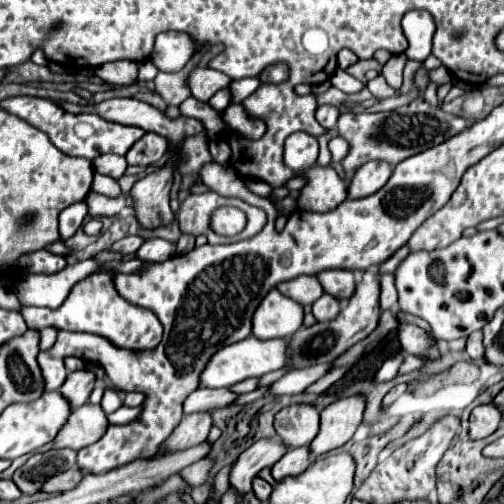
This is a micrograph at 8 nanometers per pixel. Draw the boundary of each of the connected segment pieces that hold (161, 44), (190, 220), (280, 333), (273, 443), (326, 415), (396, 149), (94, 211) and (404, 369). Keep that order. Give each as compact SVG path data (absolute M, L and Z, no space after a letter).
M164 32L156 38L150 60L162 72L178 72L196 54L198 42L186 32Z
M212 191L202 194L190 194L178 210L178 220L182 226L182 232L186 234L206 234L206 228L210 226L214 210L222 206L236 206L240 208L246 216L248 210L244 210L244 202L236 198L220 198L220 195Z
M274 288L252 316L252 336L260 340L288 338L302 326L302 316L302 306Z
M272 438L258 440L246 452L242 452L230 470L230 486L236 490L238 498L252 492L254 476L258 476L262 468L278 462L286 452L288 448L282 448L282 442Z
M362 396L344 398L326 406L320 414L320 432L310 444L312 458L318 458L346 444L360 426L362 412L364 412Z
M416 98L410 106L398 108L394 112L342 114L338 118L338 134L350 144L350 150L340 164L344 172L354 172L368 160L382 160L390 166L396 166L398 162L462 132L466 126L468 122L464 118L446 114L440 108L432 108L428 102L424 102L424 98Z
M92 190L86 198L86 204L88 204L90 216L116 216L116 214L126 213L126 207L127 216L132 214L132 210L126 206L126 196L124 194L116 198L109 198Z
M406 356L406 358L404 358L404 362L402 362L402 366L400 366L400 370L398 370L398 376L414 372L414 370L422 368L422 364L424 364L424 362L422 362L418 356Z

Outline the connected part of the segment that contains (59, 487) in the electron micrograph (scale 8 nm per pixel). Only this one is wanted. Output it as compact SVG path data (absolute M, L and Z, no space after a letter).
M72 468L68 472L62 472L62 474L56 474L52 476L50 480L46 480L46 484L42 484L42 492L66 492L66 490L72 490L78 486L78 482L82 480L82 472L78 468Z

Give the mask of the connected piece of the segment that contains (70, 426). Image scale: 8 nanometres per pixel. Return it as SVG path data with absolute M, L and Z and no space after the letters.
M84 404L82 408L76 408L70 416L70 420L66 422L66 426L58 432L58 436L48 442L46 446L38 448L36 452L42 450L56 450L56 448L72 448L72 450L80 450L84 446L90 446L92 442L96 442L108 428L108 418L102 412L100 406L94 404Z

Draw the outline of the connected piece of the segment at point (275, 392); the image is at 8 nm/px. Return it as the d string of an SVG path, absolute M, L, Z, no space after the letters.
M322 364L322 366L310 366L310 368L304 368L304 370L288 372L286 376L282 376L280 380L270 384L268 394L272 394L272 396L294 396L294 394L300 394L312 382L322 378L328 372L328 368L330 368L330 364Z

